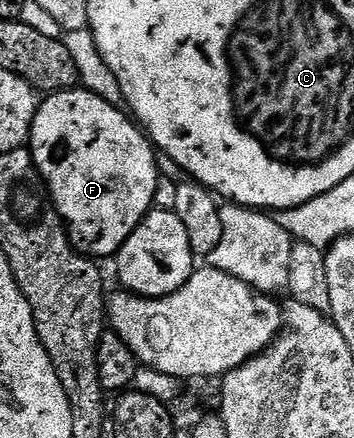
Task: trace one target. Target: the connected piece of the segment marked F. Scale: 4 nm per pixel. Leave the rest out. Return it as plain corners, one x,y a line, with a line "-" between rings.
63,90
47,95
39,103
28,147
54,208
65,221
70,243
87,258
117,257
136,226
155,207
154,195
160,177
158,156
146,133
122,108
104,102
104,98
85,90

